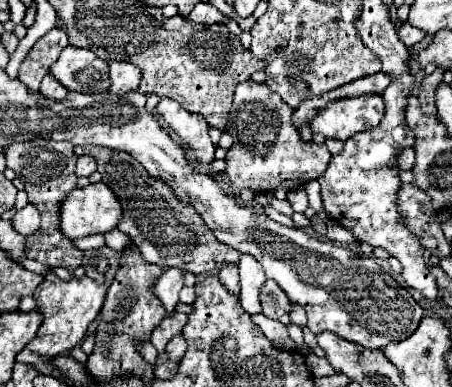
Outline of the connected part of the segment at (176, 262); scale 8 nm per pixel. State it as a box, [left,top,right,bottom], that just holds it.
[74,145,240,275]

